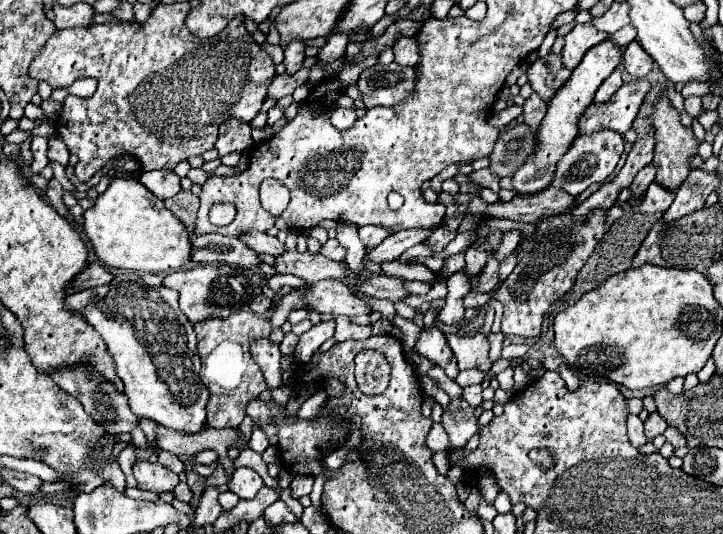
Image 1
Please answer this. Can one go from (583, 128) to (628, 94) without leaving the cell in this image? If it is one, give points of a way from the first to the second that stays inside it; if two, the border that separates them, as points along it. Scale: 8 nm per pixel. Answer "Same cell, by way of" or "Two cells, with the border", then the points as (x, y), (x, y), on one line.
Same cell, by way of (610, 115)

